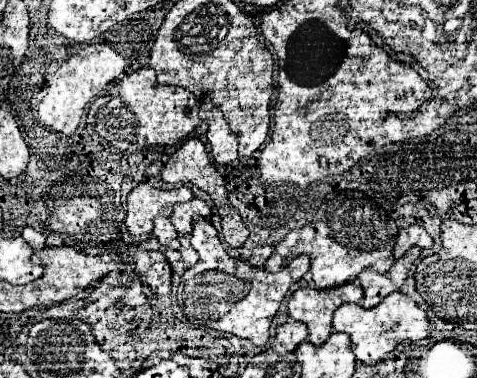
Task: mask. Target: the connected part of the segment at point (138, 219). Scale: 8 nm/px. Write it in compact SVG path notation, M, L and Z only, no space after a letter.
M138 184L130 194L128 194L128 214L126 214L126 226L130 228L132 234L140 228L148 228L150 220L150 232L152 232L152 220L156 216L170 216L172 208L180 202L192 200L194 194L190 188L182 186L176 190L160 190L152 188L150 184Z

